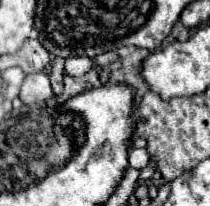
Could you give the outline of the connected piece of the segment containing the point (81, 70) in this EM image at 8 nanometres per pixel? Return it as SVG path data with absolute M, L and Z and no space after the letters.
M79 56L79 58L67 58L65 60L65 74L67 76L83 76L85 72L89 72L95 66L95 62L91 58Z

